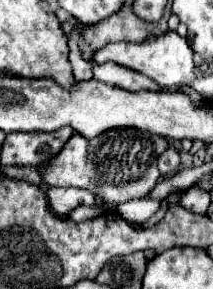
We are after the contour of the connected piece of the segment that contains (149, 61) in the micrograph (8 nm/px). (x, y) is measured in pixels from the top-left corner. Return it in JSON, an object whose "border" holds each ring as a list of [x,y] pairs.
{"border":[[[169,30],[161,36],[150,37],[150,41],[142,41],[142,43],[122,43],[122,41],[108,43],[104,49],[96,51],[92,57],[96,63],[112,61],[112,63],[124,65],[128,69],[134,69],[138,73],[144,73],[166,89],[176,89],[176,87],[188,85],[196,79],[194,77],[194,71],[196,71],[194,53],[188,45],[188,39],[184,39],[176,31]]]}

